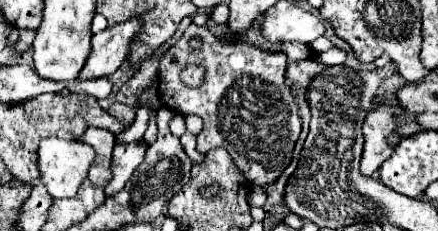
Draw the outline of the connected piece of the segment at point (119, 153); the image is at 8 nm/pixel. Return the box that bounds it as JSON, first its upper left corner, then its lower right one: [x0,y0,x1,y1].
[105,141,145,195]

